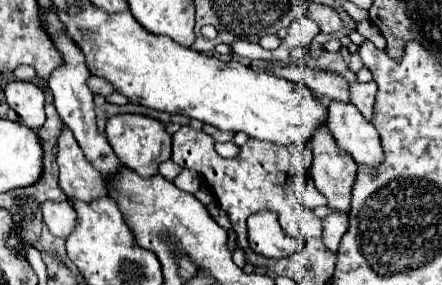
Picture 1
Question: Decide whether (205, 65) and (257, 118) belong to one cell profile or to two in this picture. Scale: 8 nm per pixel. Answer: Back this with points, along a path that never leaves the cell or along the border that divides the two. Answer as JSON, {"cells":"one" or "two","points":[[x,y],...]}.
{"cells":"one","points":[[254,119]]}

